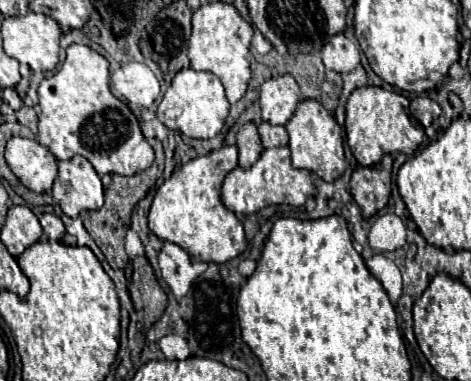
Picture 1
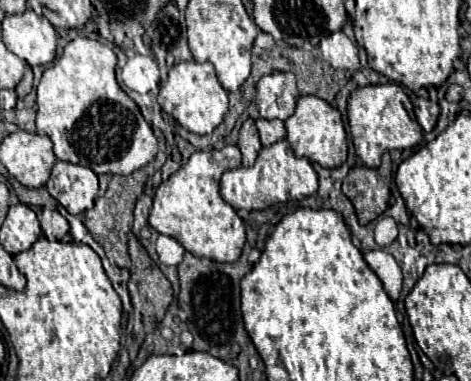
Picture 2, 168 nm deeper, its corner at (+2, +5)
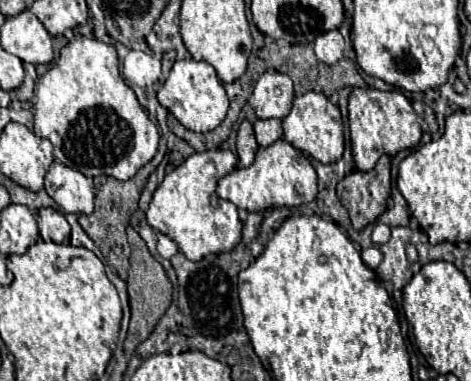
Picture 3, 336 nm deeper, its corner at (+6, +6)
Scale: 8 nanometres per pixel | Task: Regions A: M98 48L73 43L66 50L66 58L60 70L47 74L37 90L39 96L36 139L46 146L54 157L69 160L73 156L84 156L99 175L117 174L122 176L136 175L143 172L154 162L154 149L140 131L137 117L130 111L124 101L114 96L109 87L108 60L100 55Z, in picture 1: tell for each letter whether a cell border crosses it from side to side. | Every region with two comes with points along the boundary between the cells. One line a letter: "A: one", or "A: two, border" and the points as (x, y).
A: one

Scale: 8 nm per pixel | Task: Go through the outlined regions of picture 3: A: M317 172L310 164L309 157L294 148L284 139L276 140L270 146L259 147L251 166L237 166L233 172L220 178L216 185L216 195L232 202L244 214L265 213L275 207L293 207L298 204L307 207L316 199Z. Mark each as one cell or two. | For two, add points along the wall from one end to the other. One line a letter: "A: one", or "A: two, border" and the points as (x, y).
A: one

